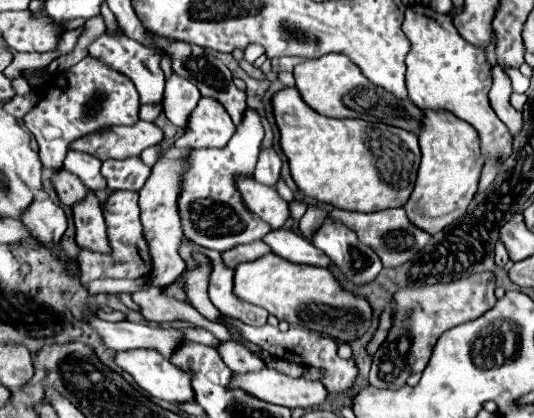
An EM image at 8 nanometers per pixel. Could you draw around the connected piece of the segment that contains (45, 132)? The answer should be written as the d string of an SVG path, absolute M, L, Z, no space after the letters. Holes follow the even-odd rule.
M86 56L82 62L54 78L54 84L46 88L46 100L40 100L28 112L24 122L38 140L44 168L56 172L62 168L70 142L102 128L118 124L130 126L138 120L138 108L140 100L134 82L128 76L122 76L120 72L114 72L112 68L106 68L104 64L98 64L98 60L90 60L90 56ZM50 94L56 94L54 100L48 98Z

